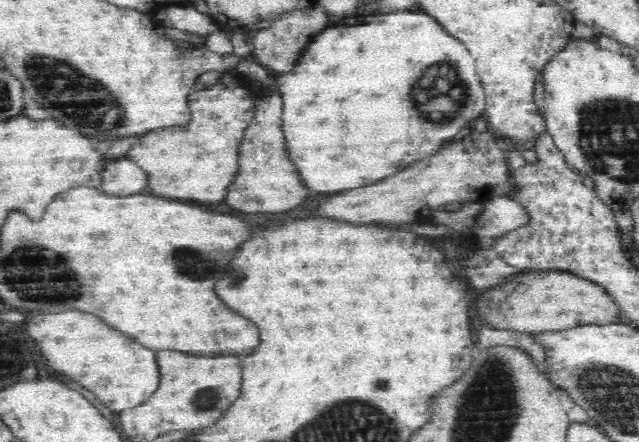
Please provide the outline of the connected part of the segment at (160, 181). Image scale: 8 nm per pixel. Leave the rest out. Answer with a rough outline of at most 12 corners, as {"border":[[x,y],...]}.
{"border":[[235,71],[190,96],[191,127],[124,157],[147,193],[223,201],[258,95]]}

